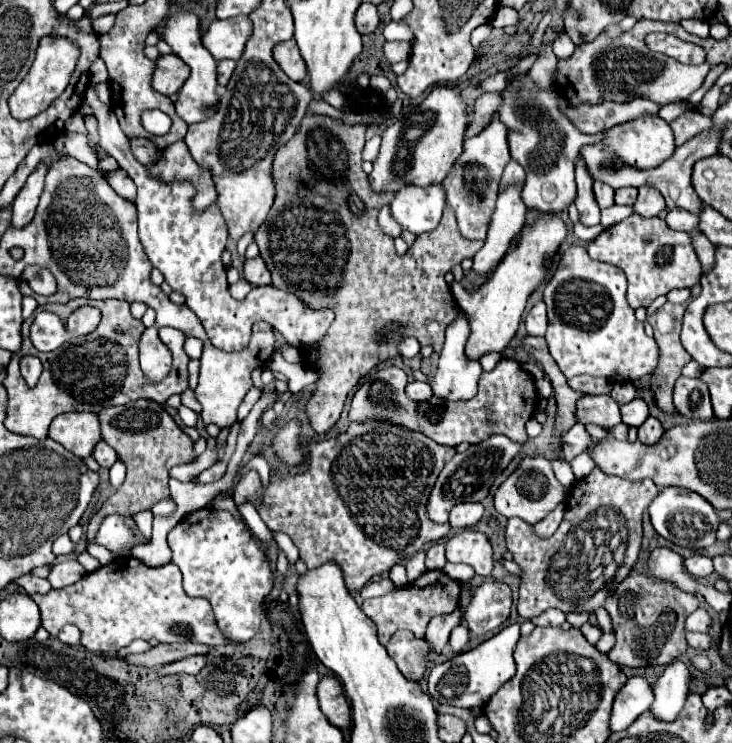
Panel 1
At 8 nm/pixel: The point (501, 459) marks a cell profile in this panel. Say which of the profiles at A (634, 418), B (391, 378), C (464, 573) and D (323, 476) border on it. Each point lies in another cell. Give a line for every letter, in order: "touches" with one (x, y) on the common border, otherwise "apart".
A: apart
B: touches (502, 435)
C: apart
D: touches (429, 493)

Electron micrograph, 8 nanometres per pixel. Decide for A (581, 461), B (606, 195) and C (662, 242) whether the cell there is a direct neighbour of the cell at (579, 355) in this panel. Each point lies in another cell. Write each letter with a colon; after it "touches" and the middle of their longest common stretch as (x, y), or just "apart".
A: apart
B: apart
C: touches (617, 268)

